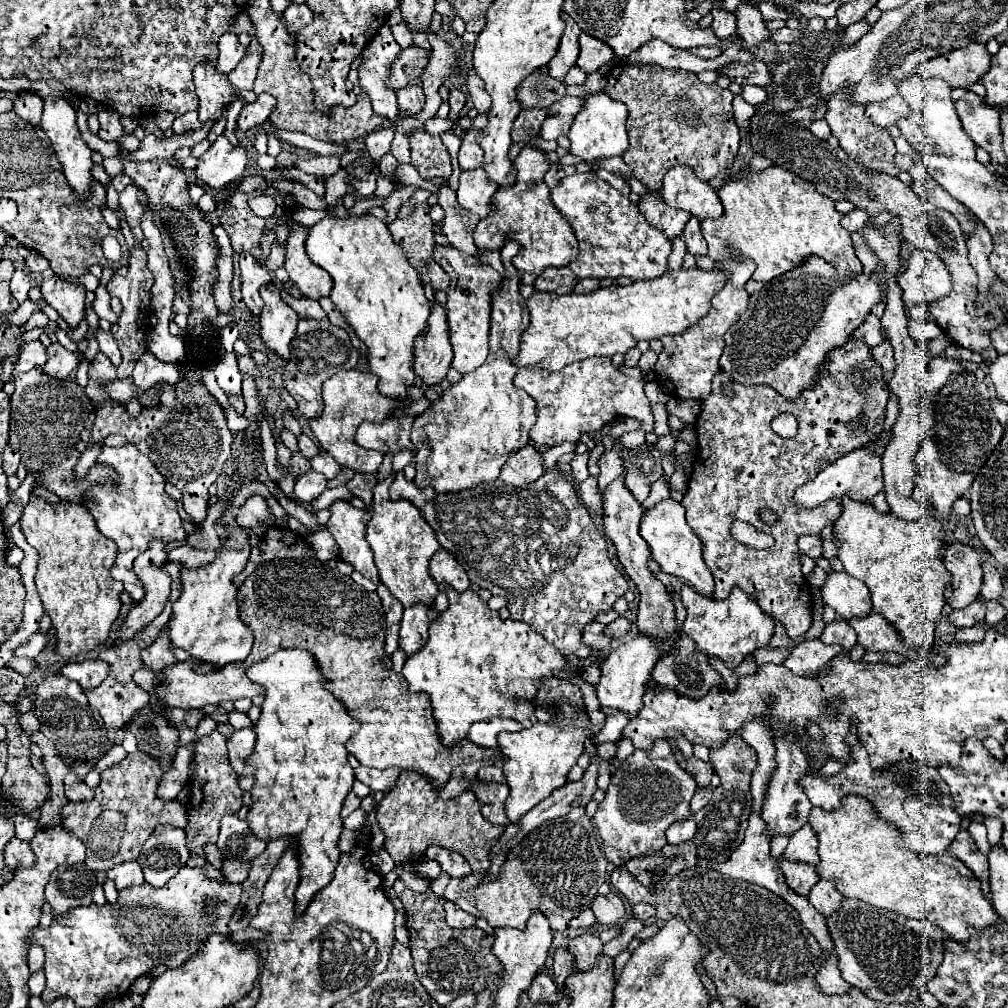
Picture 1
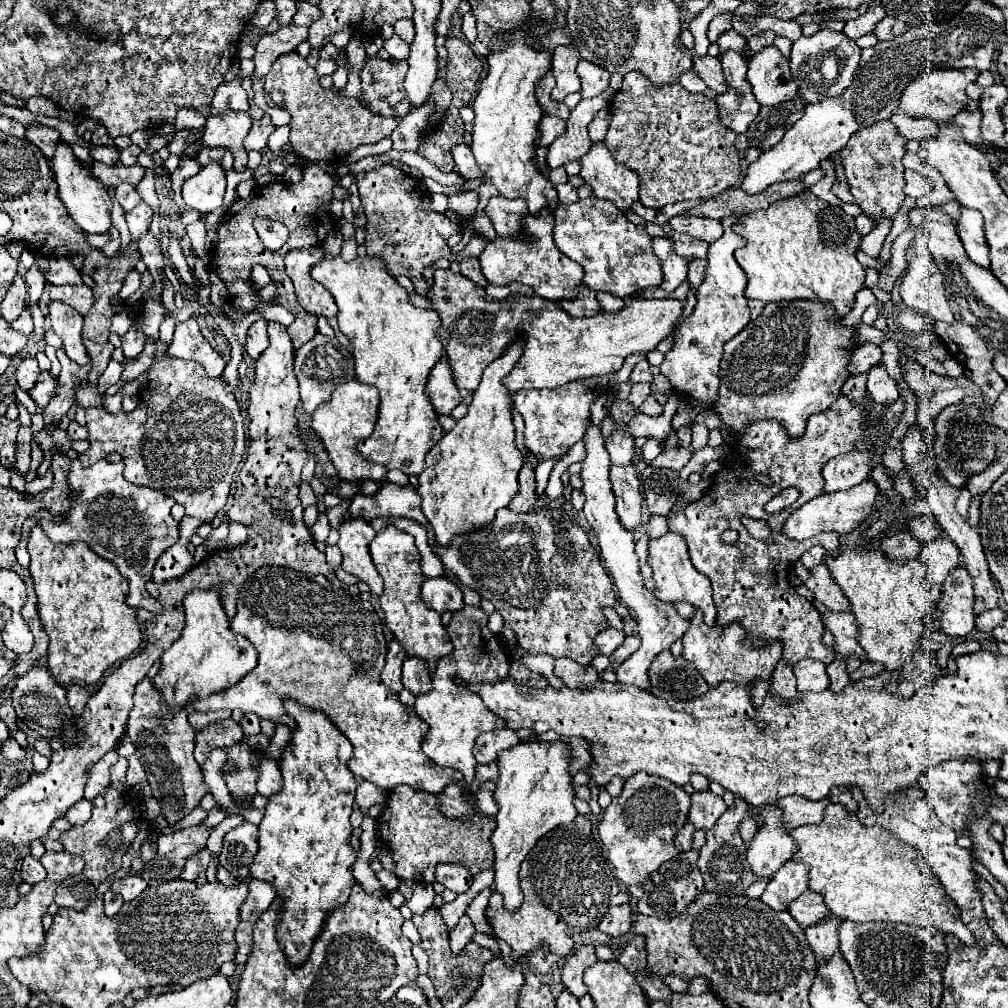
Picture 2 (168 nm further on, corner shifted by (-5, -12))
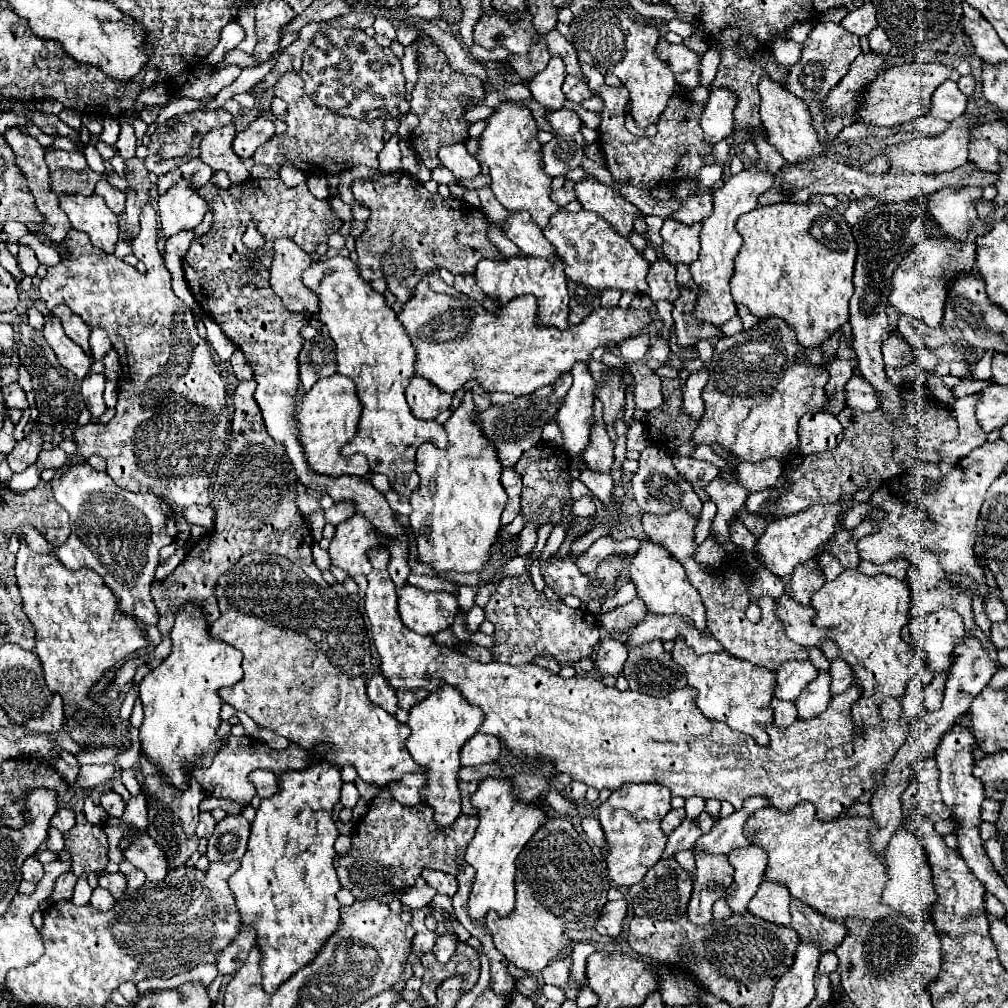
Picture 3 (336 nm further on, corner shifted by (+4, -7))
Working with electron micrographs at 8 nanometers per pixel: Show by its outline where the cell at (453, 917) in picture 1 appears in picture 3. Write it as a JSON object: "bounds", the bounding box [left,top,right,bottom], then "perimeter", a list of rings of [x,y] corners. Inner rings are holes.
{"bounds":[433,932,457,964],"perimeter":[[[445,932],[443,936],[437,938],[437,942],[435,942],[435,946],[433,946],[433,954],[435,954],[435,958],[437,958],[439,962],[445,964],[445,962],[449,962],[451,954],[455,952],[455,946],[457,946],[457,938],[455,938],[455,934]]]}

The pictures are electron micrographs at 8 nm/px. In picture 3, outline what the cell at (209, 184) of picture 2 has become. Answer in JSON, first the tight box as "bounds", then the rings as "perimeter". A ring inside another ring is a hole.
{"bounds":[159,180,209,238],"perimeter":[[[181,180],[167,194],[159,196],[159,230],[163,238],[171,238],[183,230],[193,230],[203,222],[207,210],[209,206],[197,190]]]}

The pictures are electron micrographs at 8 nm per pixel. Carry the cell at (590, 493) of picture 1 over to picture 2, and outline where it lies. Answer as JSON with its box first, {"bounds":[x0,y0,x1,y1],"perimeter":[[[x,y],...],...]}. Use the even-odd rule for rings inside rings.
{"bounds":[582,425,690,689],"perimeter":[[[590,425],[586,435],[584,435],[584,443],[586,443],[586,459],[584,459],[584,467],[582,467],[582,481],[584,481],[584,495],[586,495],[586,503],[584,503],[584,515],[588,519],[588,525],[594,529],[596,537],[598,537],[598,545],[600,545],[600,553],[602,553],[602,561],[604,567],[610,571],[614,585],[618,589],[618,597],[624,605],[628,605],[634,615],[638,617],[638,633],[642,639],[642,645],[636,653],[632,653],[618,669],[616,669],[616,679],[620,683],[629,683],[636,685],[640,689],[648,689],[650,681],[648,681],[648,669],[654,661],[654,657],[658,657],[658,653],[662,653],[664,649],[670,649],[670,645],[678,639],[684,637],[684,633],[688,631],[690,621],[680,617],[674,609],[672,603],[666,601],[656,601],[656,595],[652,591],[648,591],[644,587],[644,581],[640,577],[640,563],[638,563],[638,555],[634,553],[634,535],[628,533],[624,527],[620,527],[618,515],[614,511],[614,493],[612,493],[612,485],[608,481],[608,473],[610,473],[610,457],[608,451],[604,449],[604,439],[598,427]]]}

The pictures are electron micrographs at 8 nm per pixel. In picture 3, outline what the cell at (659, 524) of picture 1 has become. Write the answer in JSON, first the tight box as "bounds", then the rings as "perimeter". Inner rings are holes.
{"bounds":[629,542,705,632],"perimeter":[[[653,542],[641,544],[637,556],[631,560],[629,572],[637,586],[639,598],[645,602],[647,612],[651,612],[651,614],[683,614],[689,620],[693,620],[693,626],[699,632],[705,630],[705,606],[701,604],[699,592],[687,580],[683,566],[675,558],[671,558],[663,546],[653,544]]]}

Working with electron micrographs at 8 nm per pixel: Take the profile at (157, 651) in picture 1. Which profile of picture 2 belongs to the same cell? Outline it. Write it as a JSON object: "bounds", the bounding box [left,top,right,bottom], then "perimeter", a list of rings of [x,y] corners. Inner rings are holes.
{"bounds":[126,677,208,825],"perimeter":[[[144,677],[136,685],[134,709],[130,711],[130,727],[126,735],[136,745],[136,757],[146,771],[152,795],[162,805],[162,815],[168,819],[168,825],[188,815],[194,807],[200,805],[200,799],[208,793],[208,787],[202,781],[200,765],[194,759],[196,731],[186,717],[186,709],[180,709],[176,717],[168,717],[168,709],[164,709],[164,701],[160,701],[160,695],[152,685],[152,677]]]}

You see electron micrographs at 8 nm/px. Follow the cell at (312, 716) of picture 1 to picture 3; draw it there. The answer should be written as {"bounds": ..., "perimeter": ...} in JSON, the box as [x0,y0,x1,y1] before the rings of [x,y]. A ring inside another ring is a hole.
{"bounds":[229,748,341,994],"perimeter":[[[317,748],[311,756],[311,766],[303,772],[287,770],[277,776],[279,790],[261,802],[255,820],[251,822],[251,836],[247,842],[247,852],[241,858],[239,870],[229,878],[229,886],[235,894],[241,924],[255,928],[255,944],[261,952],[261,974],[263,990],[273,994],[285,980],[289,980],[297,970],[311,964],[321,952],[323,942],[329,940],[339,930],[339,902],[335,892],[341,888],[335,872],[335,838],[339,836],[335,822],[331,820],[333,806],[339,802],[341,774],[339,768],[329,762],[319,762],[325,748]]]}

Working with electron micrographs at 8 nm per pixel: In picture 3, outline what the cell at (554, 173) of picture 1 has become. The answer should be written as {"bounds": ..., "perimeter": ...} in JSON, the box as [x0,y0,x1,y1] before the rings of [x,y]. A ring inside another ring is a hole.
{"bounds":[551,188,575,208],"perimeter":[[[561,188],[561,190],[553,192],[553,194],[551,194],[551,198],[553,198],[561,208],[565,208],[569,202],[573,202],[573,200],[575,200],[575,192],[569,192],[569,190]]]}

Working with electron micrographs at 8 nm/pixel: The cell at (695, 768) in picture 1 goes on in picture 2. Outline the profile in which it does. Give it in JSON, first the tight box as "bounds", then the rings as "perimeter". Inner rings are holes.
{"bounds":[688,789,726,829],"perimeter":[[[710,789],[692,793],[692,809],[688,813],[690,823],[696,829],[710,829],[718,821],[718,817],[726,811],[726,803],[722,797],[714,795]]]}

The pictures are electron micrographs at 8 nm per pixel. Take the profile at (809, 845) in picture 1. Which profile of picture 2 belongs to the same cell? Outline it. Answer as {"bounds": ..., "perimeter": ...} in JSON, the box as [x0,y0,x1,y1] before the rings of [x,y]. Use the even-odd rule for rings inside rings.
{"bounds":[760,861,808,911],"perimeter":[[[788,861],[772,875],[760,899],[774,911],[784,911],[806,889],[808,889],[808,865],[804,865],[804,861]]]}

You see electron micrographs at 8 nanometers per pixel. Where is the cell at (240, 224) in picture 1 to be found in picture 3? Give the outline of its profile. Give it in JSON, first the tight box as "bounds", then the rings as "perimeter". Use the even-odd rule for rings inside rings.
{"bounds":[183,180,411,588],"perimeter":[[[247,180],[243,186],[231,186],[221,190],[213,184],[199,188],[198,193],[205,196],[213,210],[211,230],[191,244],[189,252],[183,258],[183,272],[189,290],[199,302],[201,310],[219,324],[223,334],[247,354],[247,364],[253,368],[253,378],[257,382],[255,402],[263,414],[263,422],[273,440],[283,442],[287,448],[287,456],[297,472],[297,478],[303,486],[315,492],[329,494],[335,502],[351,500],[359,514],[365,514],[371,520],[381,536],[391,538],[387,544],[389,550],[389,574],[397,588],[407,584],[411,574],[409,568],[409,538],[407,530],[393,518],[393,510],[389,508],[383,494],[379,494],[365,478],[355,476],[319,476],[307,468],[307,460],[303,456],[303,446],[297,440],[295,430],[295,398],[299,388],[299,362],[297,356],[301,352],[301,336],[299,330],[307,324],[303,314],[289,312],[279,296],[275,296],[269,283],[271,260],[273,260],[273,242],[277,238],[291,238],[308,254],[315,252],[321,242],[333,232],[339,232],[343,222],[333,212],[329,200],[317,200],[311,196],[307,184],[297,188],[287,188],[281,180]],[[255,222],[265,238],[263,256],[247,248],[241,236],[247,230],[247,224]]]}

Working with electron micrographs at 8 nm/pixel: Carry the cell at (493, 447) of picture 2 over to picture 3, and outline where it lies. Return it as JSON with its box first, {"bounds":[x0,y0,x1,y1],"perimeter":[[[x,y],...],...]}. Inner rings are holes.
{"bounds":[409,392,507,572],"perimeter":[[[471,392],[465,394],[461,406],[453,412],[453,416],[445,422],[447,430],[447,448],[437,448],[431,442],[425,442],[417,450],[417,474],[421,476],[421,484],[415,494],[411,494],[411,516],[409,528],[415,538],[415,546],[419,552],[419,562],[429,564],[437,572],[481,572],[483,566],[491,558],[491,546],[497,540],[497,532],[501,528],[501,514],[507,504],[507,492],[501,486],[501,464],[493,450],[493,444],[483,436],[479,426],[473,424],[475,402]]]}

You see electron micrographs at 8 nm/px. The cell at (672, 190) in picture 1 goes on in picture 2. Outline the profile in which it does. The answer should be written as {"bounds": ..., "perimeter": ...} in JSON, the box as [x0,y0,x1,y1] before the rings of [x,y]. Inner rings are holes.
{"bounds":[668,215,722,243],"perimeter":[[[676,215],[668,219],[670,227],[678,233],[688,233],[692,237],[704,239],[708,243],[716,241],[722,237],[722,225],[718,219],[708,219],[708,217],[696,217],[696,215]]]}

